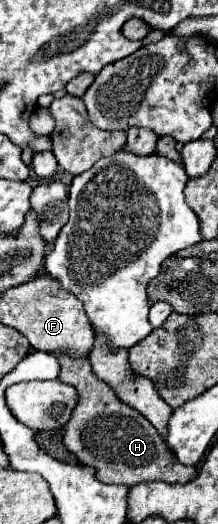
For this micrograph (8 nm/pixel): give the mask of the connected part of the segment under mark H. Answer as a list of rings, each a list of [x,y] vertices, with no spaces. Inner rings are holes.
[[[52,353],[60,363],[58,379],[72,383],[78,391],[78,405],[72,411],[72,419],[64,427],[64,445],[78,457],[82,465],[90,465],[96,471],[96,479],[104,483],[122,483],[126,487],[142,481],[166,481],[188,483],[196,477],[196,467],[180,465],[170,449],[166,449],[154,425],[136,409],[124,405],[108,383],[94,377],[88,357],[60,357]]]

